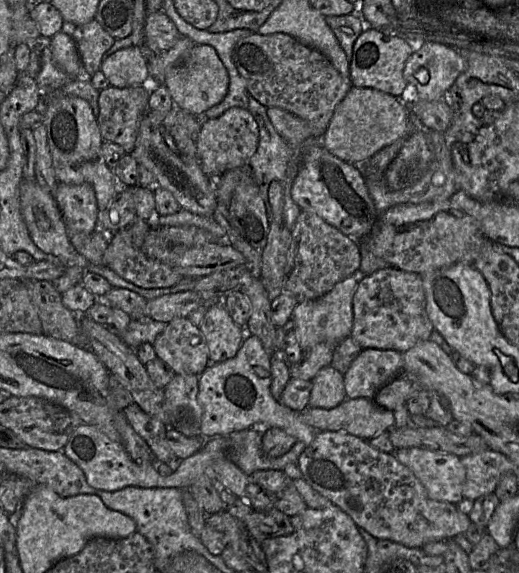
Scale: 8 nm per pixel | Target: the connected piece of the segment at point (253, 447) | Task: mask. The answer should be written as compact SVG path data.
M248 430L245 438L245 448L236 459L236 465L247 475L259 470L281 470L290 463L297 463L306 445L297 441L284 455L276 458L267 457L262 449L263 432Z

